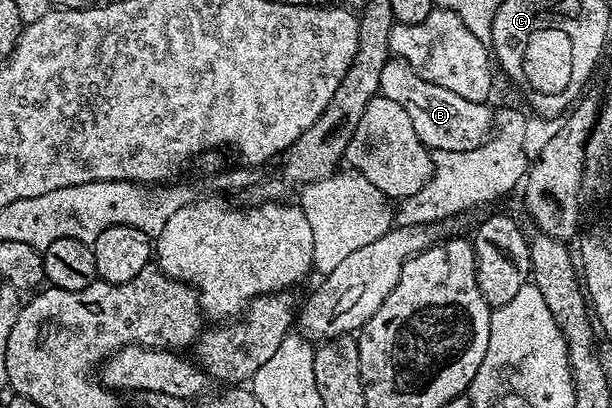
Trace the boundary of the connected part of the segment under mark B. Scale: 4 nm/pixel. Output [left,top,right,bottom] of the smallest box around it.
[379,57,495,152]

